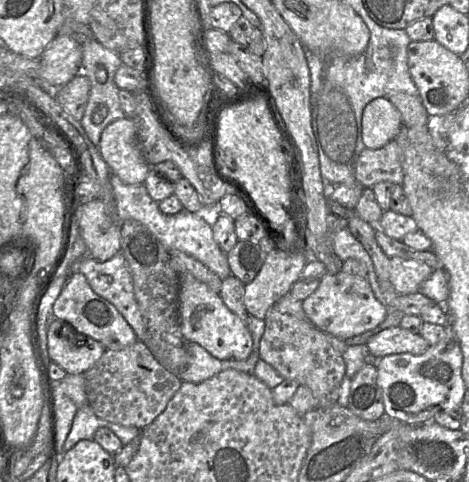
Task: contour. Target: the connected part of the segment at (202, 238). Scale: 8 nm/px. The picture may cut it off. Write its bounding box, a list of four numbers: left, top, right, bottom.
[110,173,231,280]

